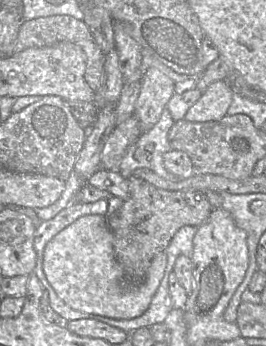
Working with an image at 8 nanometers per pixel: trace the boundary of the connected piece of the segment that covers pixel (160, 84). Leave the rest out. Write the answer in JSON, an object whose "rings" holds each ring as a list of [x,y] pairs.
{"rings":[[[154,67],[145,70],[134,110],[141,133],[157,124],[174,93],[175,83],[168,76]]]}

